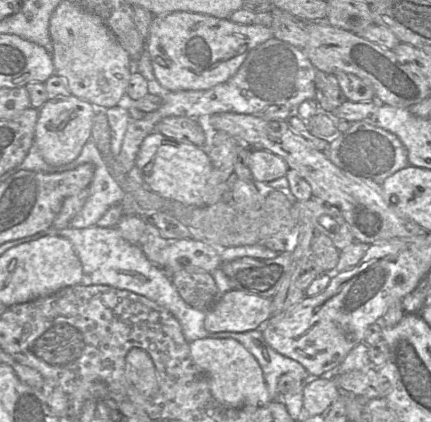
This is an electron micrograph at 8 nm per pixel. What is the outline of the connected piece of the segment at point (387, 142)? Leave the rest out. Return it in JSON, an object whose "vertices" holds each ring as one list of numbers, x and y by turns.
{"vertices":[[368,121,350,123,350,127,343,132,338,132,330,141,327,150,324,150,337,167,381,185,386,178,409,165,407,150,395,134]]}

